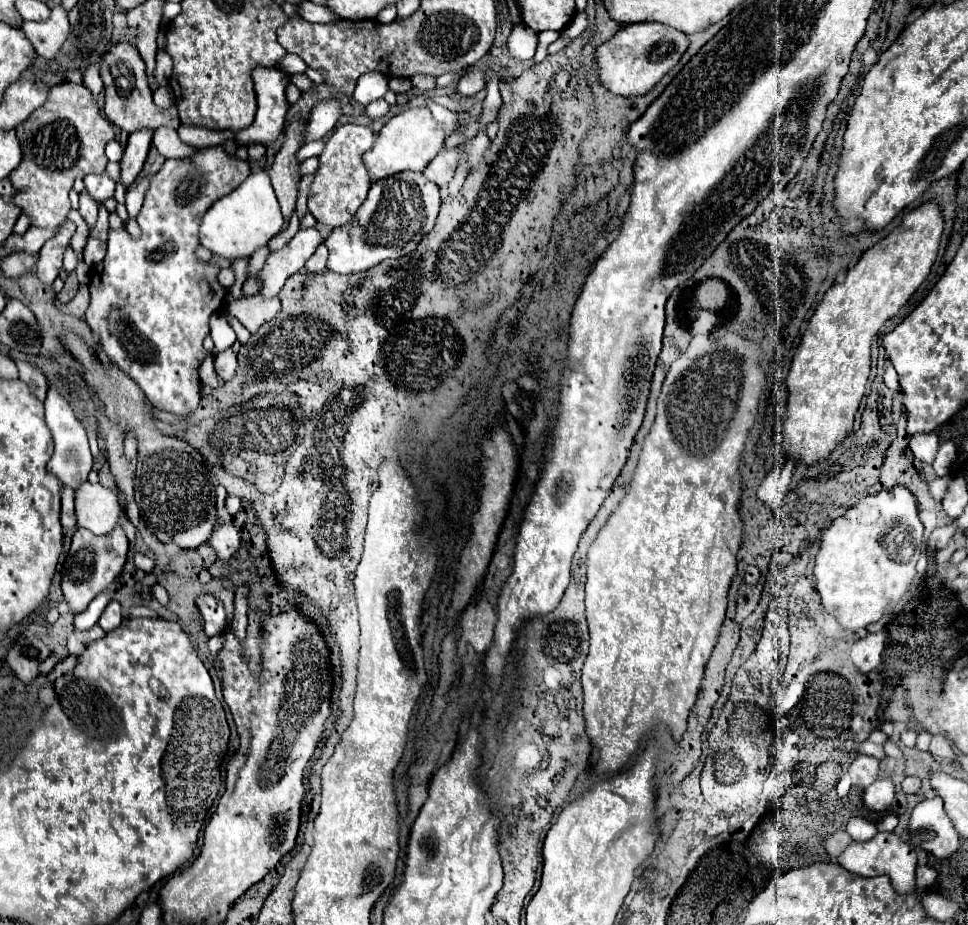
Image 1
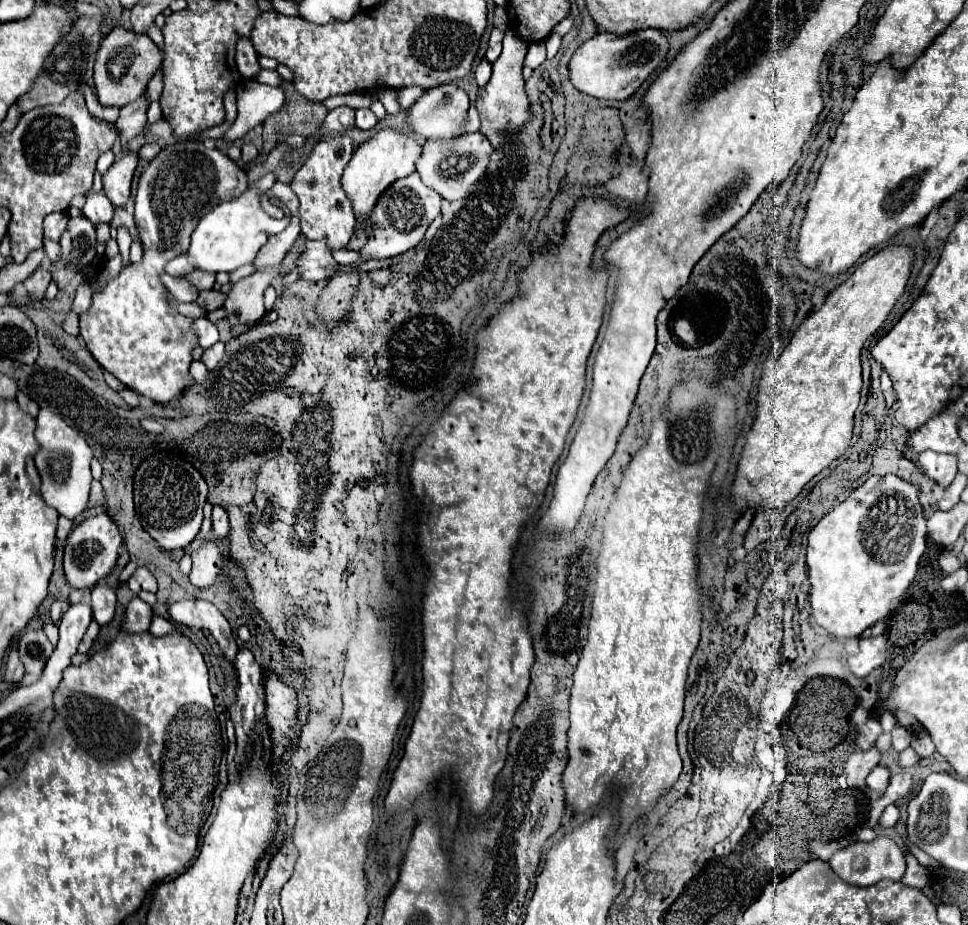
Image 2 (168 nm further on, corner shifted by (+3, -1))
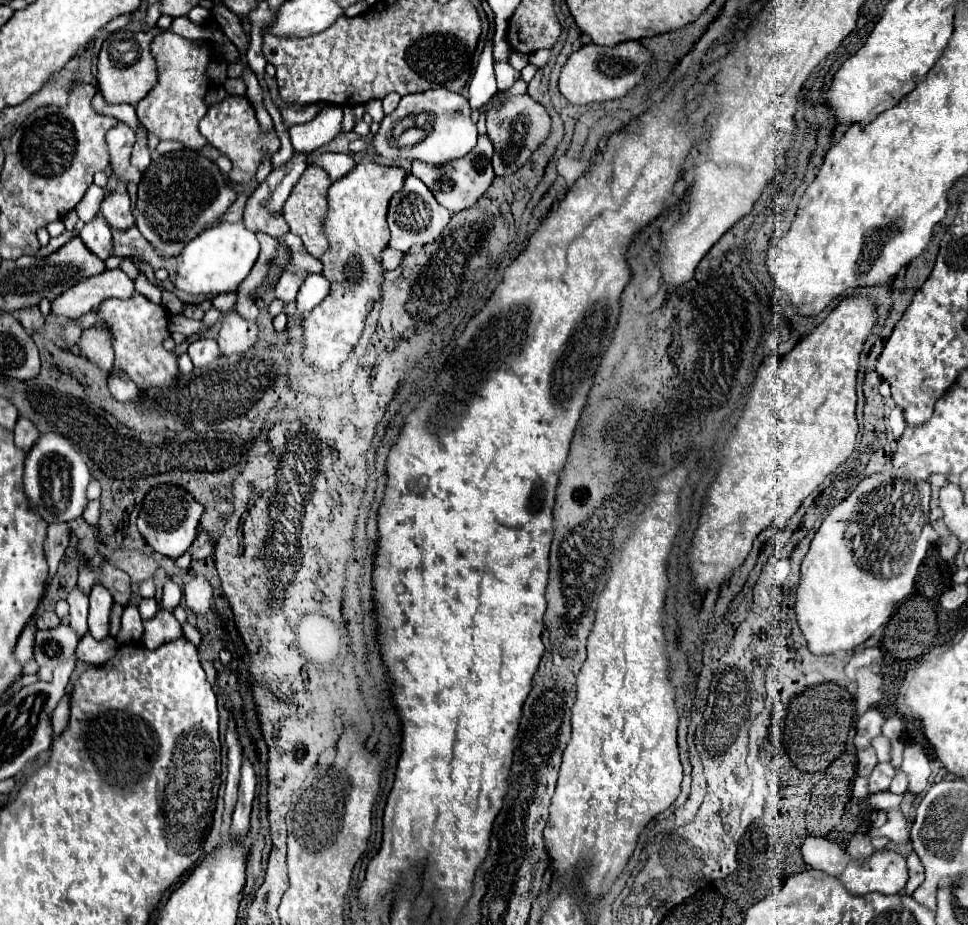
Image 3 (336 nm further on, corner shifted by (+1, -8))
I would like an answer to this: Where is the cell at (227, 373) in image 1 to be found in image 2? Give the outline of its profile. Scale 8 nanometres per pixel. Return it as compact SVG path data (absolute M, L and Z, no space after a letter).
M217 341L215 345L211 345L209 349L205 349L205 351L203 351L201 361L205 363L205 367L207 367L207 369L215 369L215 365L221 361L223 353L225 353L225 345L223 345L221 341Z

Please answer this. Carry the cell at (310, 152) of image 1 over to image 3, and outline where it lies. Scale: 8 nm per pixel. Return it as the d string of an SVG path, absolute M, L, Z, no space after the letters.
M221 222L213 228L203 230L193 242L185 246L179 254L177 266L177 280L173 282L179 290L189 294L221 294L237 290L237 286L247 278L255 260L259 256L259 240L255 232L249 232L239 222Z

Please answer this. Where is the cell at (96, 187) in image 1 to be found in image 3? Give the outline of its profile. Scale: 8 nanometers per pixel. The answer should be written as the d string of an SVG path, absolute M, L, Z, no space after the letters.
M97 214L83 226L79 236L93 254L101 256L103 260L111 256L111 226L105 222L101 214Z

